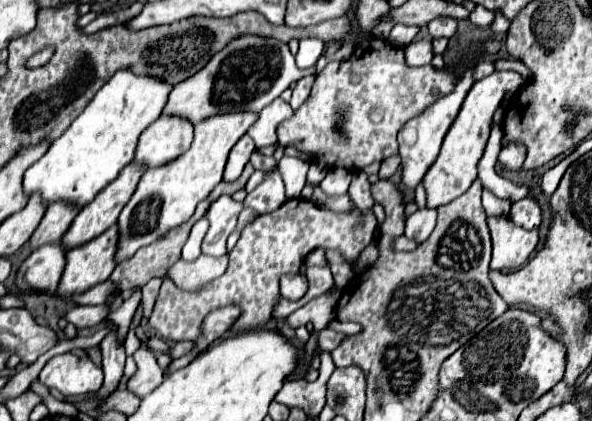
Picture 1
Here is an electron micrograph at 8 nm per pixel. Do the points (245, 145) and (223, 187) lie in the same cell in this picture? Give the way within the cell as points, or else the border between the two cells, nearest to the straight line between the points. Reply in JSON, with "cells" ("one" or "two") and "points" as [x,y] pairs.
{"cells":"two","points":[[223,179],[228,182],[233,182],[234,180],[237,180],[240,177],[240,174],[243,172],[244,166],[246,166],[246,164],[250,162]]}

